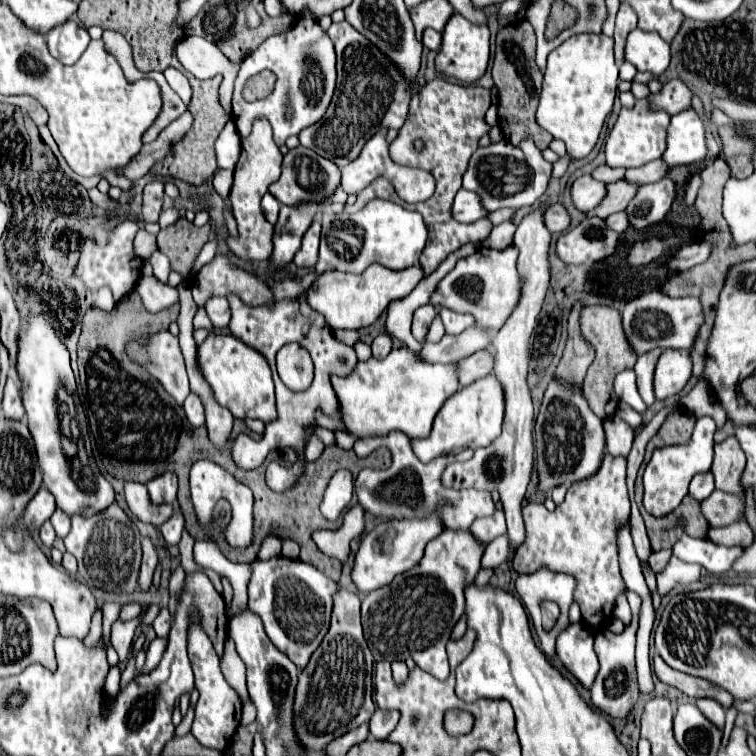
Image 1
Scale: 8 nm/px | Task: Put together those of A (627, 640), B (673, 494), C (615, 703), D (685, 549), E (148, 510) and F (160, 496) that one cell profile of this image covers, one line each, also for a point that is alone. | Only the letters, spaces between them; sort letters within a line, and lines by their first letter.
A C
B
D
E
F

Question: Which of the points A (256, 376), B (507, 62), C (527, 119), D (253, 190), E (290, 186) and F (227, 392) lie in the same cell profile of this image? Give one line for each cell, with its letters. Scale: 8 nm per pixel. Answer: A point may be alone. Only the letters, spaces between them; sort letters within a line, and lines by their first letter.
A F
B C
D
E

